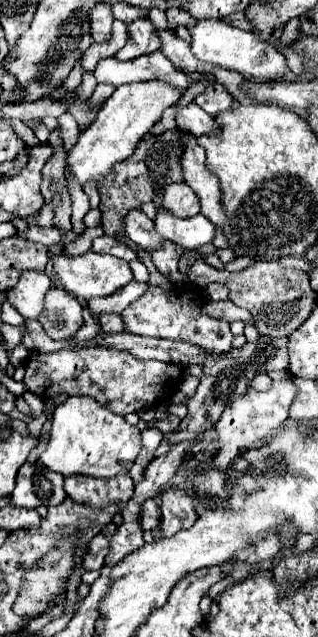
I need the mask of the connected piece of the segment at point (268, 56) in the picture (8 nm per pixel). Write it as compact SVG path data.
M206 19L206 21L198 21L196 25L188 25L190 37L192 37L192 53L206 63L212 65L220 65L224 69L232 69L238 71L244 77L266 77L270 81L282 77L284 73L290 73L288 69L288 61L282 53L276 51L276 47L272 47L270 43L262 43L256 37L252 37L252 33L238 29L222 19Z

